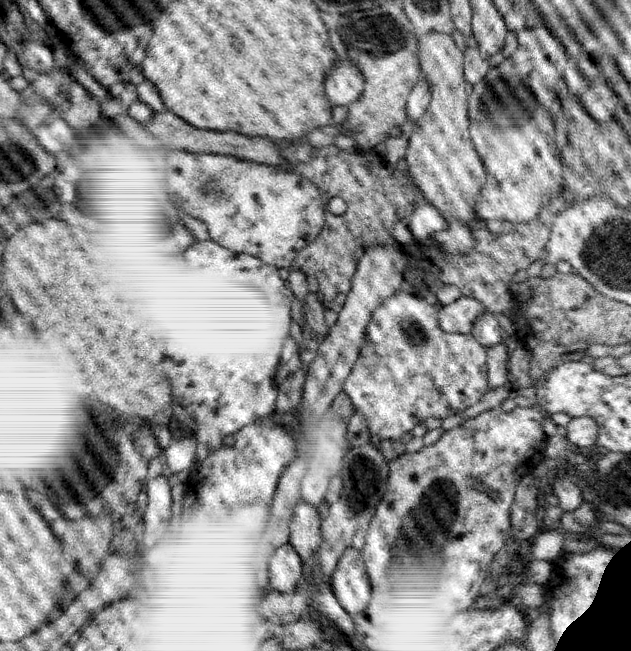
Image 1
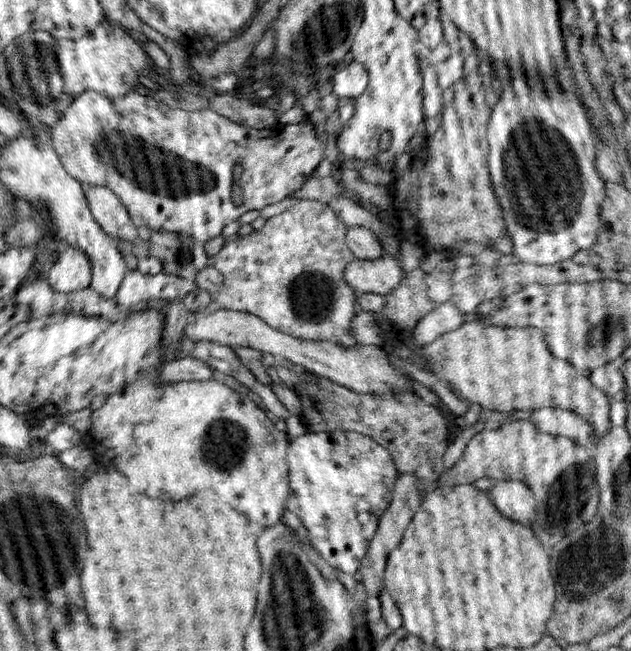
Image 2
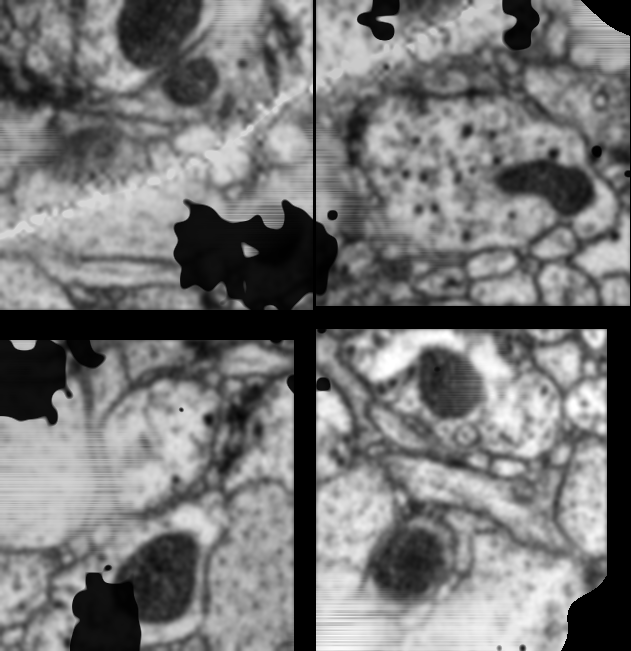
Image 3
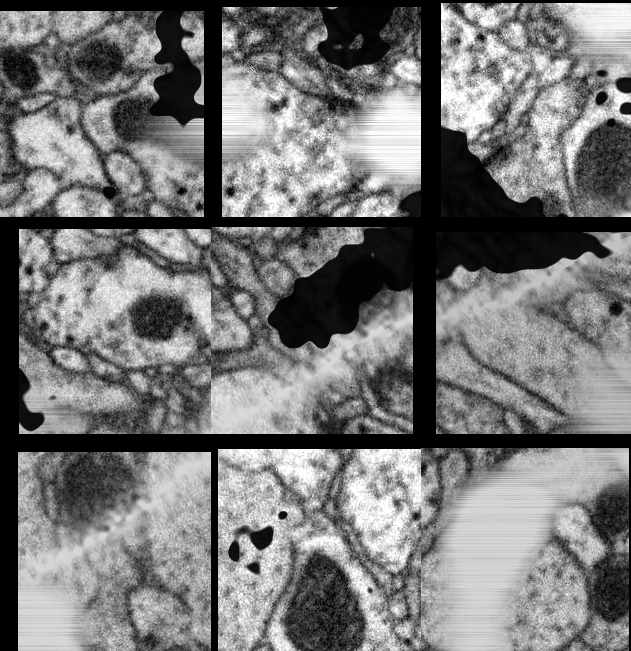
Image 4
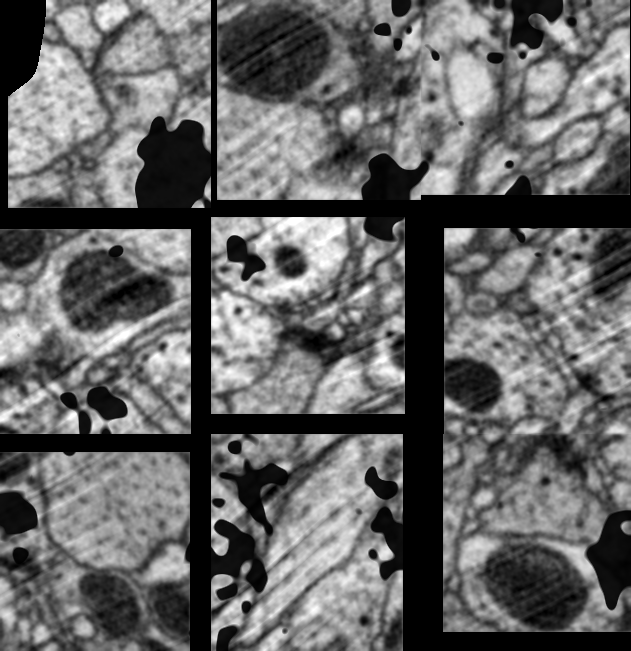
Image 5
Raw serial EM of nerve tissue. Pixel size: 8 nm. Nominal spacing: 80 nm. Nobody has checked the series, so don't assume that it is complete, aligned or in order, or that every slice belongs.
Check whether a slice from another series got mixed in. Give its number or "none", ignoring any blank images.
none

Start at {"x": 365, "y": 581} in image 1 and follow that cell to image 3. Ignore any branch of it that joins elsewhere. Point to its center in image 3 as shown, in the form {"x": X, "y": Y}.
{"x": 560, "y": 243}

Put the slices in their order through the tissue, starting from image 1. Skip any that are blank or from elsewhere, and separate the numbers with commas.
1, 2, 5, 4, 3

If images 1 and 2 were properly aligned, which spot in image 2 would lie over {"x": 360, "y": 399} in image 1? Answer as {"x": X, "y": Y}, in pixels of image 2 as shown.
{"x": 220, "y": 287}

